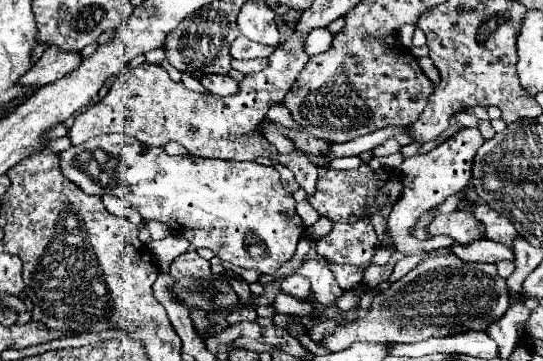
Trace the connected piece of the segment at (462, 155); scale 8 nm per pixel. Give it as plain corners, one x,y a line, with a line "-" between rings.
462,128
456,136
446,140
444,144
440,144
432,152
416,154
416,156
406,158
402,162
400,172
404,176
402,178
404,192
402,192
402,198
394,204
394,208
390,212
390,218
388,218
390,238
392,238
394,246
398,248
398,252
404,252
404,254
412,256
412,254
418,254
420,250
430,252
435,249
448,247
454,243
452,238
445,235
439,235
423,241
416,240
416,238
410,236
410,230
418,222
418,216
422,216
430,208
442,204
450,194
462,190
464,186
468,186
468,182
472,178
472,162
474,162
474,156
476,156
476,152
478,152
478,148
482,144
484,144
484,138
482,138
478,128

